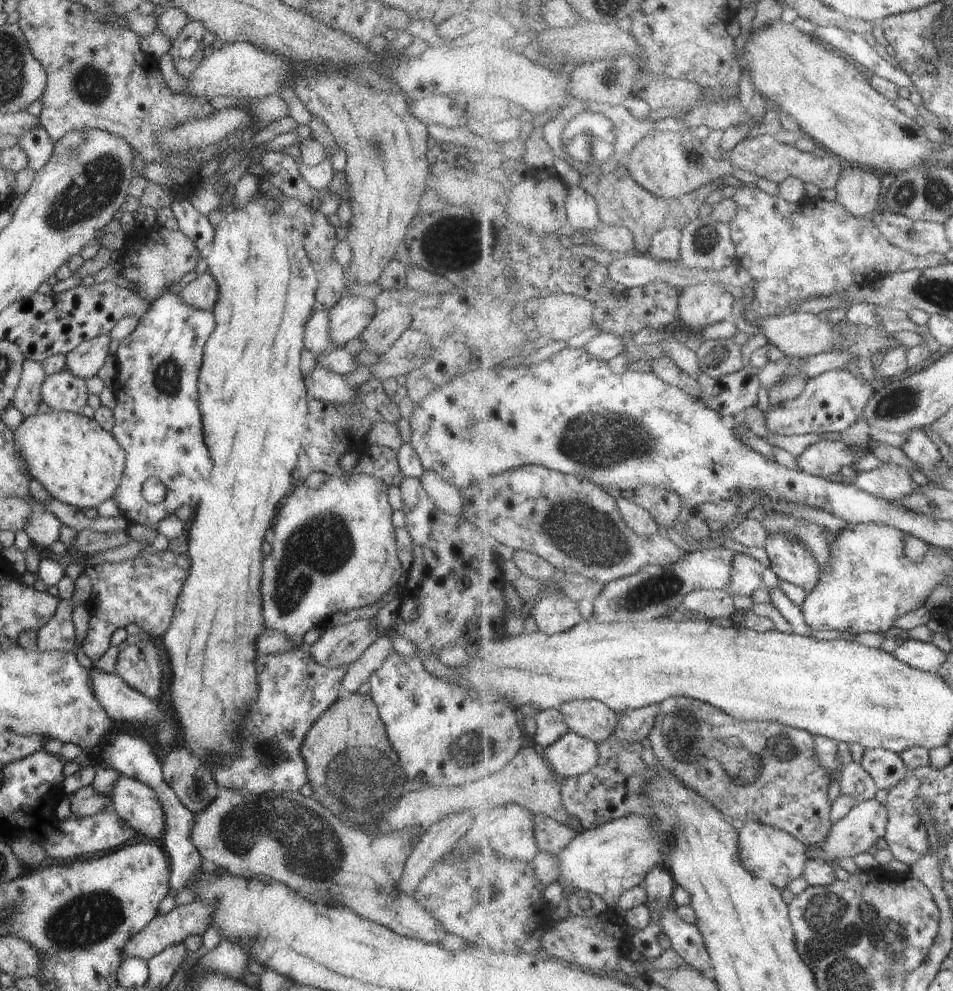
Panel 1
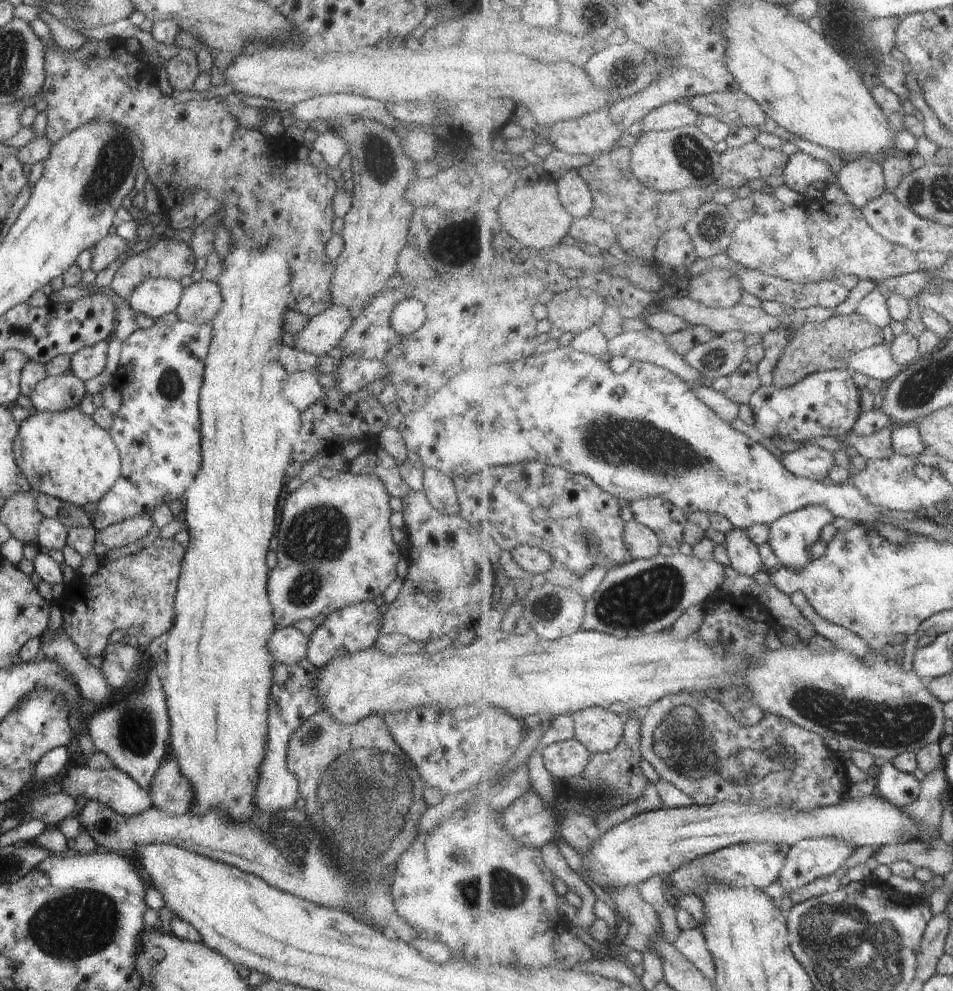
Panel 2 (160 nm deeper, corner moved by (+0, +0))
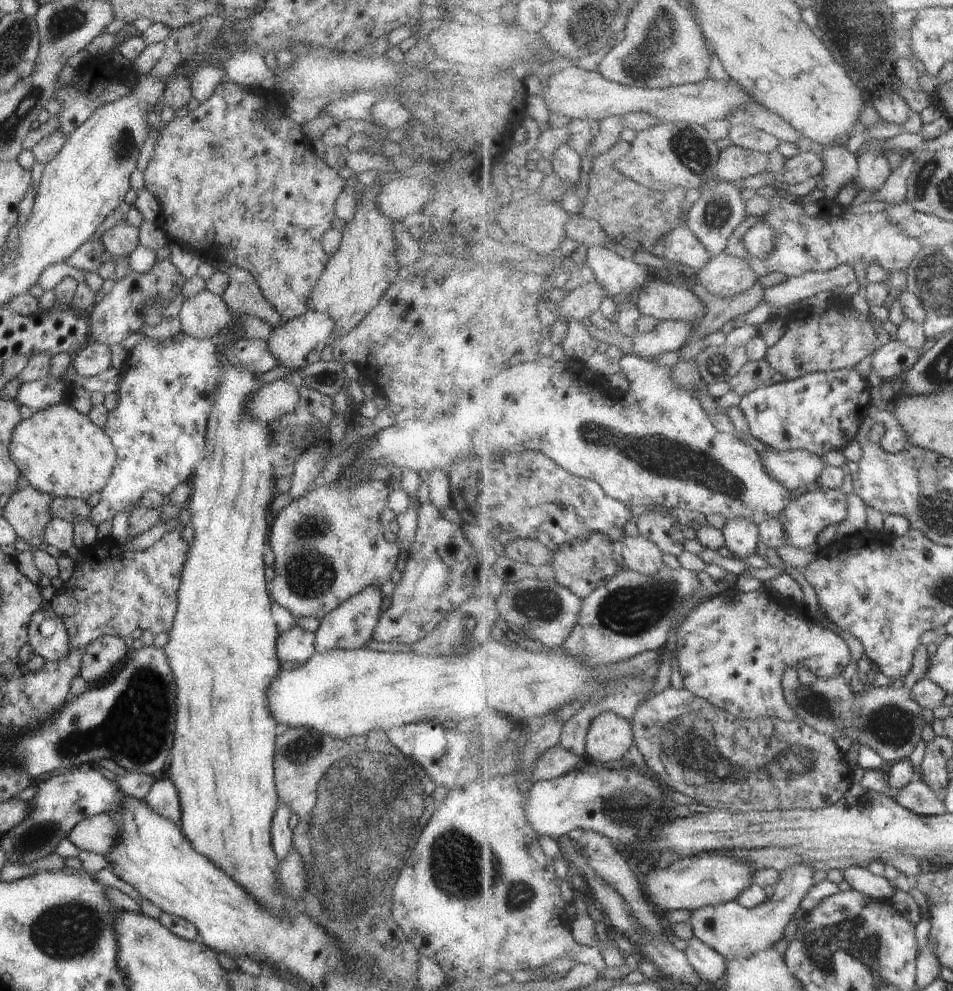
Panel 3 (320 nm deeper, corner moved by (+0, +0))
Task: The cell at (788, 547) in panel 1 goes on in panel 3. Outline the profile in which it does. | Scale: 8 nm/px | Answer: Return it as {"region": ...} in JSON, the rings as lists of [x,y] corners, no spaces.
{"region":[[[814,487],[800,492],[797,495],[797,500],[790,504],[789,508],[786,508],[778,520],[785,528],[787,542],[789,542],[787,546],[805,550],[817,543],[817,538],[824,528],[833,526],[833,524],[841,524],[845,518],[847,518],[847,496],[838,489]]]}

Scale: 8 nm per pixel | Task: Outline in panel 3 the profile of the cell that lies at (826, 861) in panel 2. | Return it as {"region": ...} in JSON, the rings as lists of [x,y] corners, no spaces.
{"region":[[[809,864],[791,866],[781,874],[779,883],[775,886],[775,894],[761,906],[745,909],[739,902],[731,901],[714,906],[705,906],[691,912],[690,924],[694,929],[694,937],[699,938],[711,948],[715,948],[726,960],[745,960],[753,954],[773,948],[781,938],[784,938],[785,928],[791,918],[814,888],[813,872],[817,871]]]}

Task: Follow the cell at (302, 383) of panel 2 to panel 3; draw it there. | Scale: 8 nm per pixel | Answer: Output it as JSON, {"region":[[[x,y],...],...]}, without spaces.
{"region":[[[279,378],[269,384],[263,384],[257,392],[245,402],[249,416],[263,422],[277,422],[281,416],[293,412],[299,402],[299,390],[295,384]]]}

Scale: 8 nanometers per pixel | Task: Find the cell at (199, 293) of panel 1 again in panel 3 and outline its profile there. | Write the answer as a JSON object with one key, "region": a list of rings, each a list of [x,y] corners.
{"region":[[[203,289],[197,294],[183,299],[177,318],[179,319],[180,331],[186,336],[193,336],[193,338],[213,338],[215,334],[225,328],[231,320],[232,314],[227,309],[227,304],[221,300],[221,296],[211,294]]]}

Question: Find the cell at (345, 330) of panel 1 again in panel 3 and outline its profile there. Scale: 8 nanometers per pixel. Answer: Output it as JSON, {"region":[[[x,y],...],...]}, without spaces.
{"region":[[[308,310],[300,316],[287,319],[285,324],[277,328],[272,328],[267,340],[267,348],[271,356],[277,358],[280,366],[285,368],[301,368],[318,362],[320,360],[321,350],[327,344],[332,344],[333,320],[323,312]]]}

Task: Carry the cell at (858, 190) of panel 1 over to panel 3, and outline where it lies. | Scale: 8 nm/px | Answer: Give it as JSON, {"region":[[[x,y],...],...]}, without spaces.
{"region":[[[879,150],[865,151],[858,157],[859,176],[857,185],[861,190],[868,192],[878,192],[891,176],[891,166],[889,160],[885,158],[885,152]]]}

